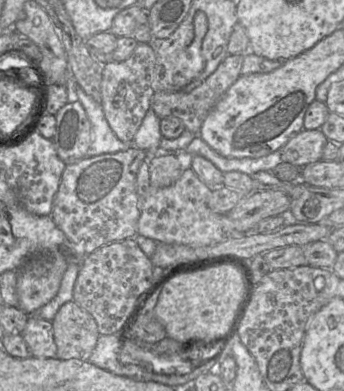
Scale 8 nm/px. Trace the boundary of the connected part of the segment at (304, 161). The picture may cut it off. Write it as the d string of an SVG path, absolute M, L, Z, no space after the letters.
M303 129L280 150L281 160L299 168L322 160L323 149L328 139L320 129Z

